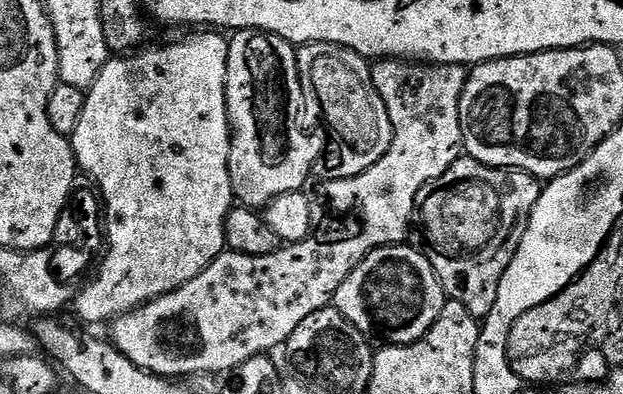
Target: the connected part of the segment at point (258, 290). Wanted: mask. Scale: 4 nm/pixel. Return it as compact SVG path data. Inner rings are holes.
M387 58L377 61L371 67L370 73L372 74L372 82L376 86L376 90L388 110L388 118L392 122L392 134L394 137L384 154L384 158L380 158L380 162L376 162L368 170L364 170L352 178L322 180L319 183L320 186L315 192L312 192L312 199L310 201L314 226L311 228L310 234L306 239L295 244L279 247L277 252L264 254L263 256L249 256L248 254L227 250L222 255L216 257L203 272L196 274L196 278L192 278L192 282L188 282L174 292L164 294L160 298L149 300L148 303L141 304L139 308L134 308L131 312L126 312L123 316L113 321L112 328L114 328L114 337L112 337L112 343L133 364L143 368L145 372L155 372L157 376L167 378L186 378L182 376L194 376L197 372L223 372L223 374L229 374L235 368L239 368L241 364L248 362L252 358L273 353L273 348L281 349L285 345L287 338L292 334L292 330L296 330L296 326L300 326L300 322L304 322L304 318L308 318L308 314L316 314L316 310L331 307L332 298L340 290L344 278L348 278L348 274L352 274L352 270L356 270L356 266L360 266L360 262L368 253L377 248L386 248L390 244L401 245L405 241L402 239L405 238L406 231L411 231L412 228L416 194L428 182L440 178L440 174L447 172L463 155L464 145L462 142L462 127L460 126L460 98L466 85L468 72L460 64L407 62Z

